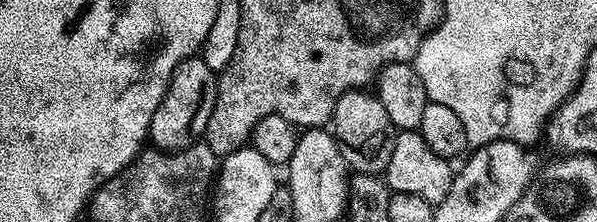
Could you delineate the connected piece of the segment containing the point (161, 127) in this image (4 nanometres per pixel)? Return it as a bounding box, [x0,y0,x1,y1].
[148,56,219,152]

